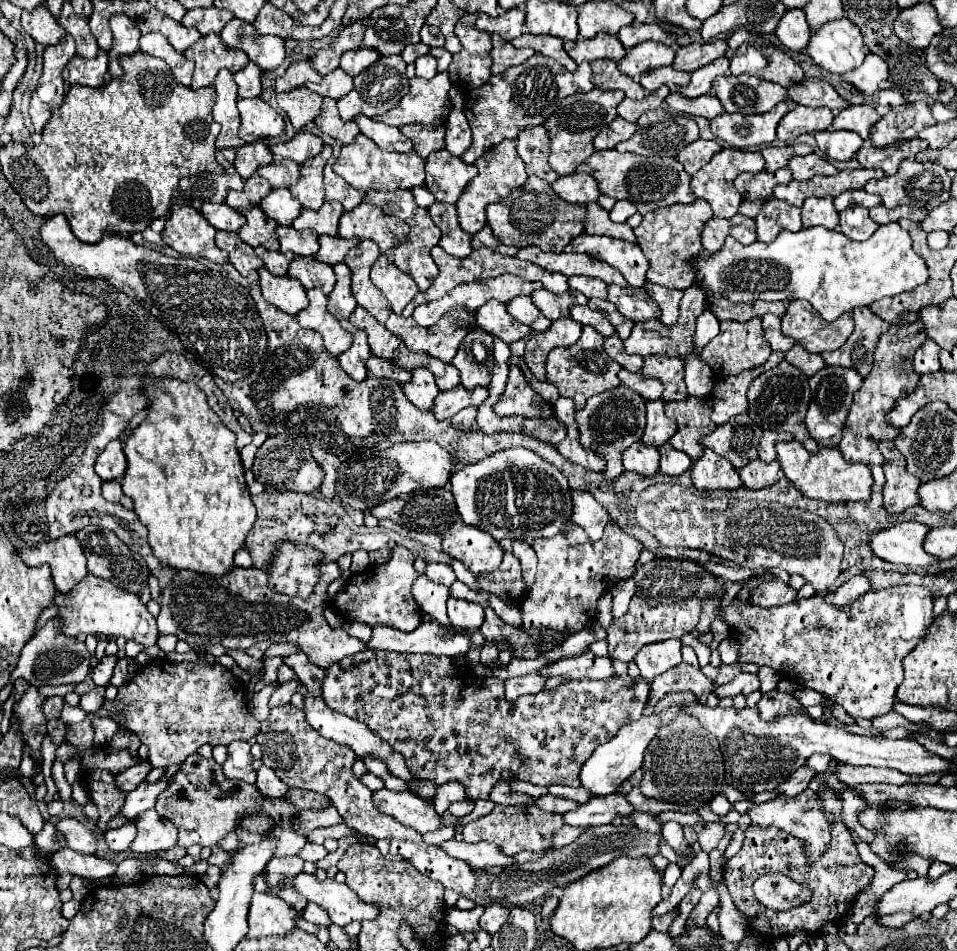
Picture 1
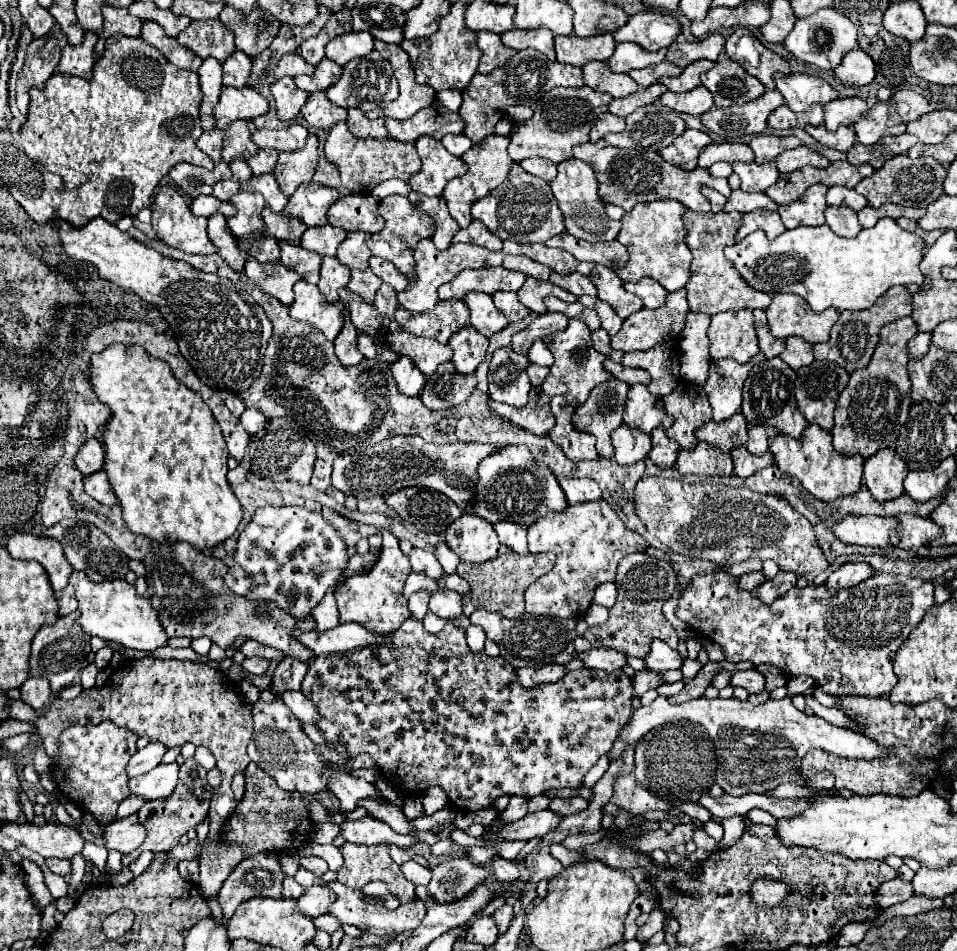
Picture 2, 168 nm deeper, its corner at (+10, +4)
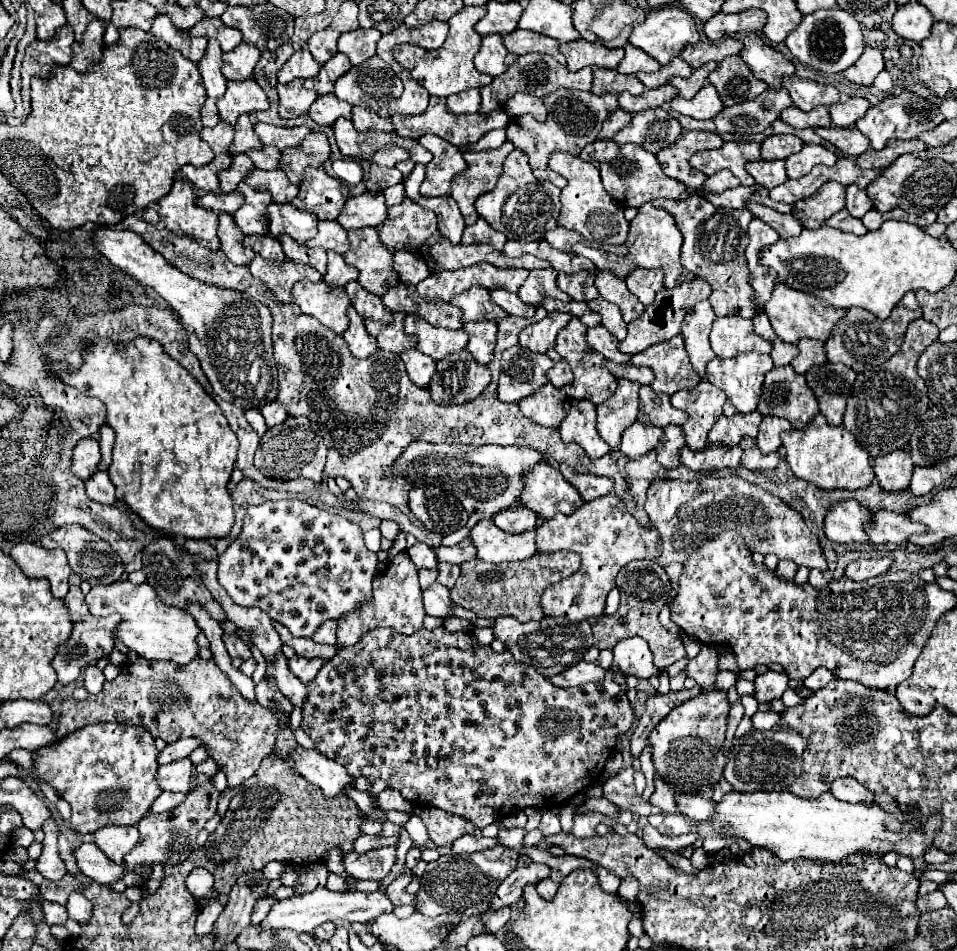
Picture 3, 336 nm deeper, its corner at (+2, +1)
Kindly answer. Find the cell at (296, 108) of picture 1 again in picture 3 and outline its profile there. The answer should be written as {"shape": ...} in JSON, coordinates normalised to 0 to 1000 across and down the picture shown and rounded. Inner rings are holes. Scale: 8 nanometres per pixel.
{"shape":[[[305,84],[303,88],[290,88],[288,90],[290,101],[293,101],[293,111],[290,111],[290,120],[295,124],[309,124],[322,118],[322,114],[326,111],[326,107],[332,103],[330,97],[320,95],[316,84]]]}

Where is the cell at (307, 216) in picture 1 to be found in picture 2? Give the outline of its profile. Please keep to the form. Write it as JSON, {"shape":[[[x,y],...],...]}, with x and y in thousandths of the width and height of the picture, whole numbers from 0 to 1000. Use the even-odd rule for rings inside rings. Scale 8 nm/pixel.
{"shape":[[[318,192],[303,205],[297,226],[311,228],[322,239],[334,239],[341,237],[341,222],[349,211],[353,211],[353,201],[349,197]]]}

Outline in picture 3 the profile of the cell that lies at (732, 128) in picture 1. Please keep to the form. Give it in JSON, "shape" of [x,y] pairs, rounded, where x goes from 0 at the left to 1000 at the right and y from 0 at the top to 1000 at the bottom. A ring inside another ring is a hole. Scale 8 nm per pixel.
{"shape":[[[819,93],[800,95],[790,105],[782,105],[777,109],[757,114],[746,124],[746,130],[750,139],[784,143],[805,135],[807,128],[815,122],[815,118],[823,111],[828,111],[828,105]]]}

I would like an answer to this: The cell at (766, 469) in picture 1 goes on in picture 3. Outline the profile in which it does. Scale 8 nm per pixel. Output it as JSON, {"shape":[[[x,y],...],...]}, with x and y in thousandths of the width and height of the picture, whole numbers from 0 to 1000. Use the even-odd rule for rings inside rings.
{"shape":[[[784,461],[773,465],[773,469],[777,473],[777,477],[775,477],[775,490],[782,492],[782,494],[807,494],[813,488],[813,484],[815,484],[813,477],[796,477],[792,473],[790,465],[784,463]]]}

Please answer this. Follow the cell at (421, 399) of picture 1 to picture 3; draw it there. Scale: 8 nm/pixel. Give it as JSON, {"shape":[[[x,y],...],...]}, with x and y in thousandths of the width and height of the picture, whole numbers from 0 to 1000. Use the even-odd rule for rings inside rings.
{"shape":[[[435,366],[424,368],[422,372],[418,372],[418,376],[424,385],[424,391],[426,391],[428,400],[435,402],[435,406],[439,406],[439,408],[447,408],[449,397],[456,391],[456,383],[451,381],[451,376],[439,372]]]}

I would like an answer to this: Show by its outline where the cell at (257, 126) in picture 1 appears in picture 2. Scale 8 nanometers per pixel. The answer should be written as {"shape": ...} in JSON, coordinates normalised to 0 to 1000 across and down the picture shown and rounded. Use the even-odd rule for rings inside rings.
{"shape":[[[232,91],[230,106],[224,113],[224,125],[228,136],[236,136],[247,125],[268,125],[280,117],[280,106],[263,91]]]}

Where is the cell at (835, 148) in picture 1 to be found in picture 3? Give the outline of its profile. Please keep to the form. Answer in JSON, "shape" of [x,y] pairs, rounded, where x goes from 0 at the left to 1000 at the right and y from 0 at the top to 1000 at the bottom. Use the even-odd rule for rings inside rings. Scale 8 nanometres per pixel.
{"shape":[[[859,135],[853,137],[853,141],[890,166],[897,166],[901,160],[905,160],[909,151],[907,145],[894,135]]]}

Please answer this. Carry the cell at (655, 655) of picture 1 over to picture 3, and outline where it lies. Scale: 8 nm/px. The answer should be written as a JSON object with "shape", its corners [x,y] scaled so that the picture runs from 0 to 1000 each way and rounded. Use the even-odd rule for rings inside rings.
{"shape":[[[736,677],[734,683],[731,683],[731,688],[727,692],[719,694],[715,707],[717,707],[717,711],[725,713],[731,721],[744,723],[746,721],[746,715],[748,715],[748,709],[750,709],[748,698],[750,698],[748,681]]]}

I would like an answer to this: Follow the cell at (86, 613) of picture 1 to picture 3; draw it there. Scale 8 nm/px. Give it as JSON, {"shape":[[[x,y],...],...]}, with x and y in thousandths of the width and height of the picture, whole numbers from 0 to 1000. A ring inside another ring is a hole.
{"shape":[[[123,610],[113,616],[98,616],[90,625],[90,635],[94,639],[94,646],[125,646],[127,652],[121,656],[119,669],[121,673],[130,675],[136,683],[144,686],[148,692],[155,694],[178,694],[184,698],[199,696],[207,688],[205,669],[209,665],[207,656],[199,646],[192,646],[190,641],[184,641],[182,637],[171,637],[167,633],[167,627],[155,612],[150,614],[138,614],[136,610]]]}

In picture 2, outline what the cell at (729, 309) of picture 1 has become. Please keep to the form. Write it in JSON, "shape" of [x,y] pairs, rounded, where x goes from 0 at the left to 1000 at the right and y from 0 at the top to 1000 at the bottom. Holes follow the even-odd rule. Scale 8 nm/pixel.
{"shape":[[[717,220],[715,226],[717,249],[715,256],[723,264],[723,291],[717,300],[719,304],[719,321],[721,327],[731,327],[738,331],[748,331],[763,325],[800,325],[805,321],[805,310],[792,308],[790,304],[782,302],[773,287],[765,281],[765,277],[757,270],[757,260],[767,258],[767,247],[775,237],[775,224],[752,222],[752,224],[729,224]]]}

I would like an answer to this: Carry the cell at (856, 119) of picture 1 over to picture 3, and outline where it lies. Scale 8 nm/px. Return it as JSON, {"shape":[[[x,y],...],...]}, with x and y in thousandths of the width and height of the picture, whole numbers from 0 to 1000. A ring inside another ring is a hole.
{"shape":[[[886,103],[884,107],[876,107],[867,111],[869,130],[876,135],[890,135],[894,126],[899,126],[909,114],[905,103]]]}

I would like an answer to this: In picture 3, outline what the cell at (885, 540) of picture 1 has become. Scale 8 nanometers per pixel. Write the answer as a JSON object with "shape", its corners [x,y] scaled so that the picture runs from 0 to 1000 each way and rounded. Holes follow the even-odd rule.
{"shape":[[[890,526],[874,528],[863,540],[861,562],[865,568],[876,572],[909,570],[909,564],[905,562],[907,551],[911,551],[911,540],[907,534]]]}

